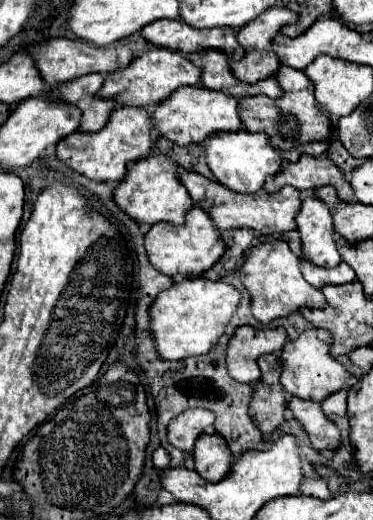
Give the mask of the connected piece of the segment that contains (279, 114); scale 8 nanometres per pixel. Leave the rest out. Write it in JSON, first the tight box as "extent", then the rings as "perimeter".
{"extent":[240,66,330,162],"perimeter":[[[280,66],[274,72],[276,80],[280,80],[280,88],[284,88],[284,96],[272,100],[268,96],[252,96],[240,98],[240,120],[248,132],[262,132],[280,148],[280,156],[286,162],[296,162],[302,154],[320,156],[328,148],[330,136],[330,118],[318,114],[318,104],[314,100],[314,84],[302,70],[294,70],[290,66]]]}

